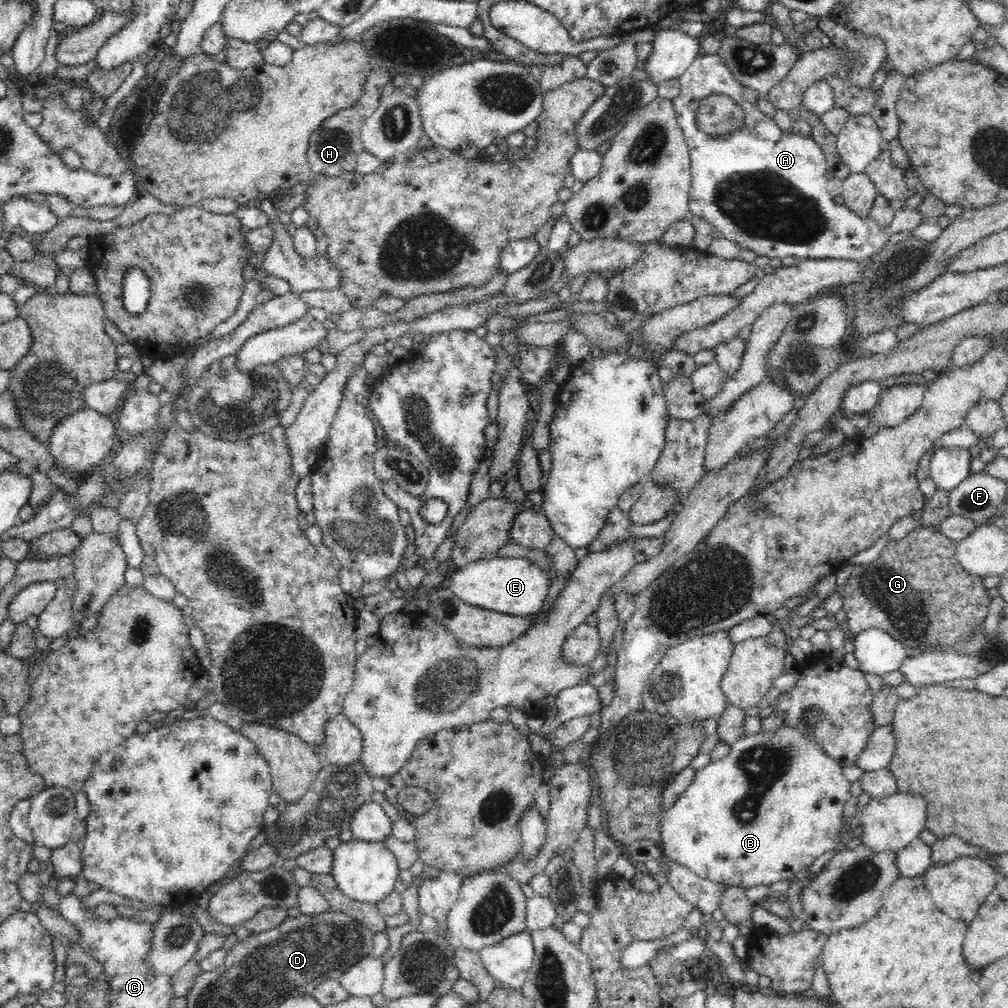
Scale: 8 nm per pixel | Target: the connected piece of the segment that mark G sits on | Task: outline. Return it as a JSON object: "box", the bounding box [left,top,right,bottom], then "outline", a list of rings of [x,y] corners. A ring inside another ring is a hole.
{"box":[840,525,992,651],"outline":[[[919,525],[904,538],[889,540],[880,557],[873,562],[857,565],[840,590],[847,621],[844,626],[856,634],[869,628],[879,628],[898,640],[906,648],[916,651],[922,647],[936,648],[936,644],[954,644],[960,638],[972,638],[974,631],[984,622],[992,598],[982,584],[984,577],[970,574],[959,565],[955,557],[957,542],[940,531],[940,525]]]}

